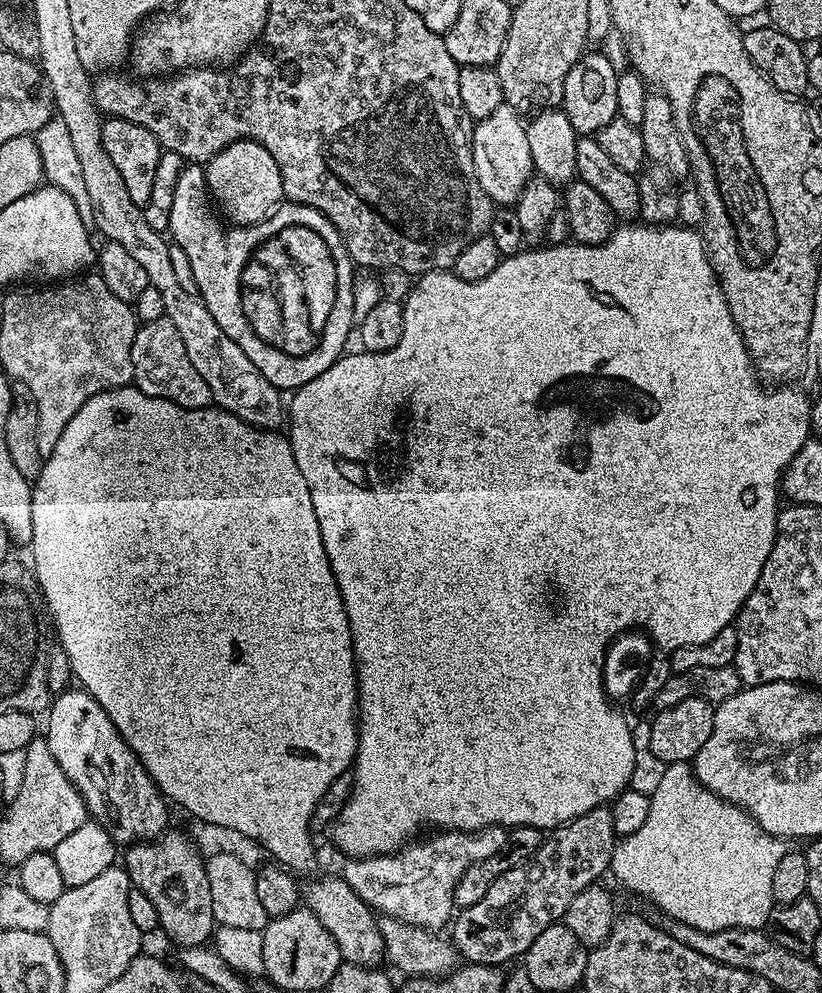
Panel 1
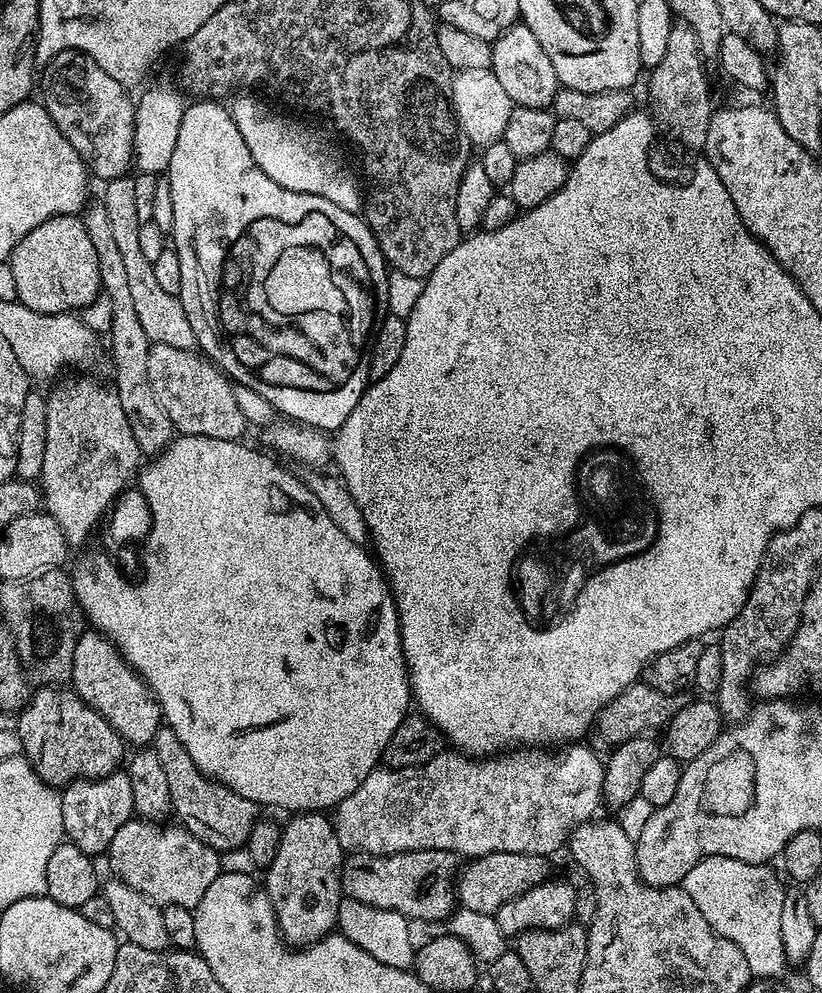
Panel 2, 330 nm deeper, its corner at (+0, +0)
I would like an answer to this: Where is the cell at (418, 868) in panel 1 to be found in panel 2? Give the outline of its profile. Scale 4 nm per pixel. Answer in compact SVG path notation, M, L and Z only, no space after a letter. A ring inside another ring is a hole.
M572 742L559 750L541 750L536 746L520 746L515 750L505 750L495 756L477 758L466 756L459 750L441 750L434 758L430 758L424 764L410 766L409 768L389 768L377 766L373 772L334 809L334 823L336 825L336 837L343 846L345 853L369 852L375 856L389 856L395 852L417 852L418 850L446 850L455 852L464 858L485 856L491 852L529 852L535 856L551 857L552 852L563 849L568 843L568 837L579 824L585 824L597 815L602 808L604 798L604 760L596 757L588 748L583 748L583 743Z

